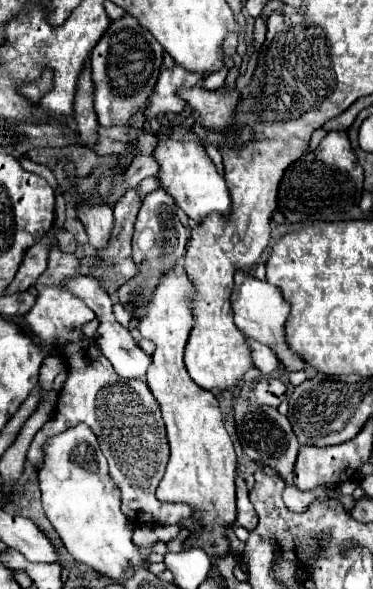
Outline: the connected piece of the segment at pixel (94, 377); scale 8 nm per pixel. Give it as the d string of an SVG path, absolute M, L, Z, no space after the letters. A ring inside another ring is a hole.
M58 248L50 250L48 268L36 282L38 290L36 304L28 314L22 316L26 326L30 326L30 334L40 344L52 346L68 362L68 380L60 390L56 416L36 432L28 450L28 462L34 464L36 468L44 466L46 440L84 422L90 426L90 430L96 434L100 442L100 448L108 460L110 478L120 488L122 512L128 516L132 524L166 526L184 518L192 518L194 516L192 506L160 502L154 494L158 482L162 480L170 454L160 406L152 396L150 388L146 386L146 382L120 378L110 366L108 358L102 356L102 350L98 350L96 342L82 332L84 324L94 320L96 314L80 298L58 286L60 280L70 278L76 272L78 272L78 258L74 254L62 254ZM62 396L64 396L64 412L62 412Z

